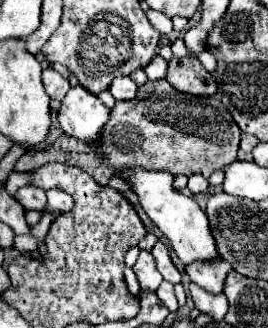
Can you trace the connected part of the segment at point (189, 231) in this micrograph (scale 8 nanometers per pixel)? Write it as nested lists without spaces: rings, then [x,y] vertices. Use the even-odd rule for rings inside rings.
[[[135,166],[135,168],[117,170],[115,174],[125,184],[129,184],[131,192],[137,194],[141,208],[153,220],[153,224],[167,236],[169,244],[173,246],[175,254],[181,258],[183,264],[219,258],[219,254],[215,250],[215,242],[211,238],[211,230],[209,230],[205,212],[199,208],[199,204],[193,198],[189,198],[183,192],[173,188],[173,176],[169,172],[151,172],[151,170],[143,170],[143,168]]]

